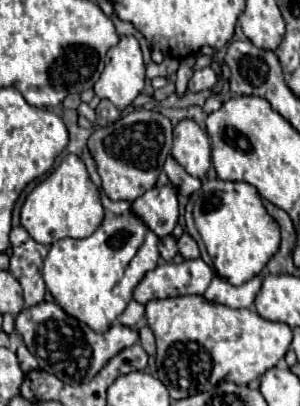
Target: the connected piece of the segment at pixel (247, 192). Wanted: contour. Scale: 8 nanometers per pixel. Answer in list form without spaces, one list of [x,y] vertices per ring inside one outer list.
[[[242,181],[202,183],[202,189],[188,199],[186,231],[198,243],[202,259],[232,285],[242,285],[258,275],[280,247],[278,223],[264,209],[256,187]]]

